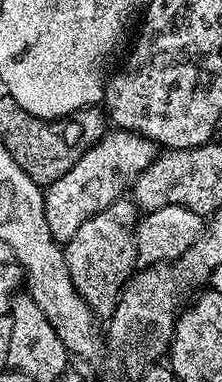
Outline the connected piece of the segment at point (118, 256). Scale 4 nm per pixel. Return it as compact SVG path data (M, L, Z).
M115 201L80 224L79 230L64 243L67 272L71 272L71 280L79 296L98 316L108 316L115 312L121 291L135 273L137 253L132 229L138 217L138 207L132 201Z

